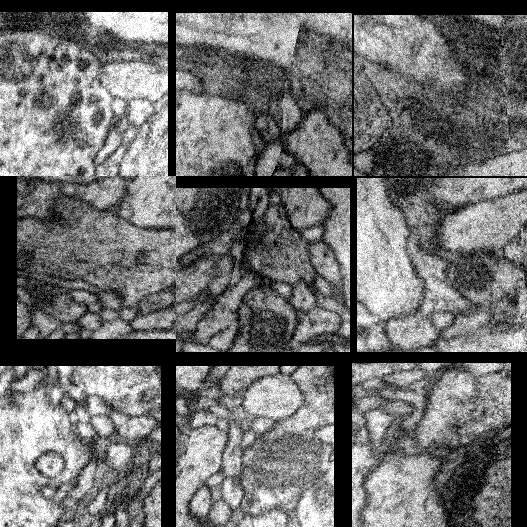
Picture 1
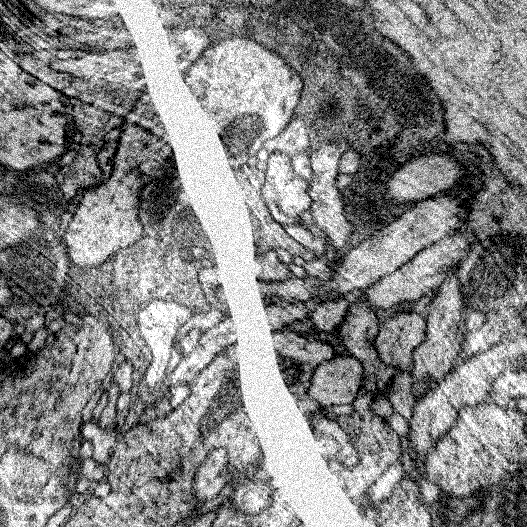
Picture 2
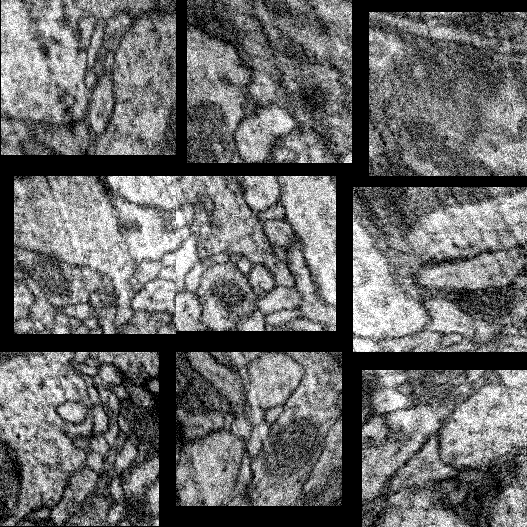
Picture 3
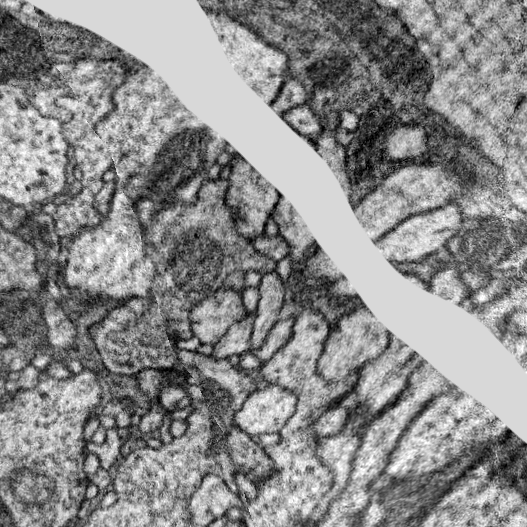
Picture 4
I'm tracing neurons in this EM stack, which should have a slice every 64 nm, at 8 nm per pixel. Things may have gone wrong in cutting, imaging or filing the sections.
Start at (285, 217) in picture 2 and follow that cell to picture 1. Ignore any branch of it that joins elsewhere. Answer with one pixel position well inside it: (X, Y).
(302, 201)

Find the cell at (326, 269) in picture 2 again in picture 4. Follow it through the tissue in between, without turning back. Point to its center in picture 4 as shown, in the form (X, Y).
(272, 294)

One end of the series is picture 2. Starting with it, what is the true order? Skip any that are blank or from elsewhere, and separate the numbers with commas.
2, 4, 3, 1

